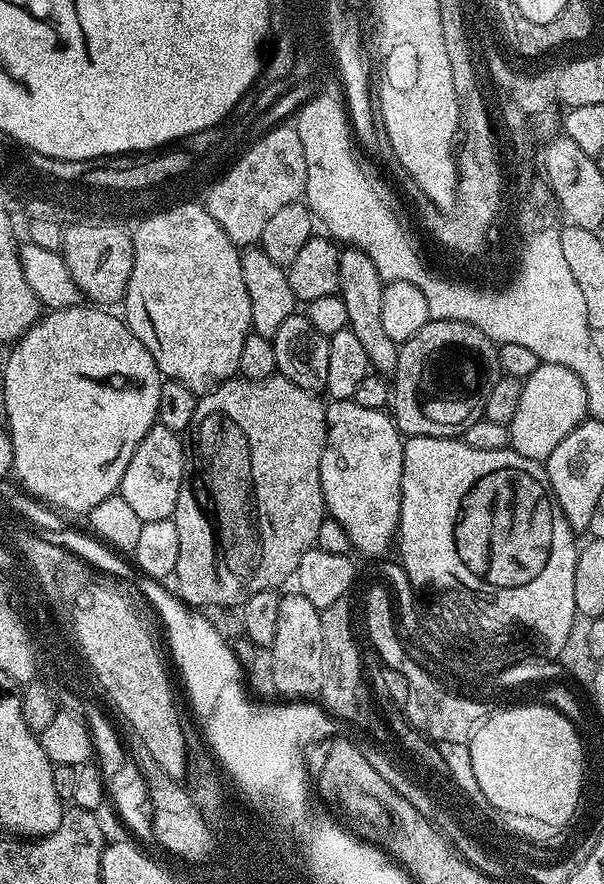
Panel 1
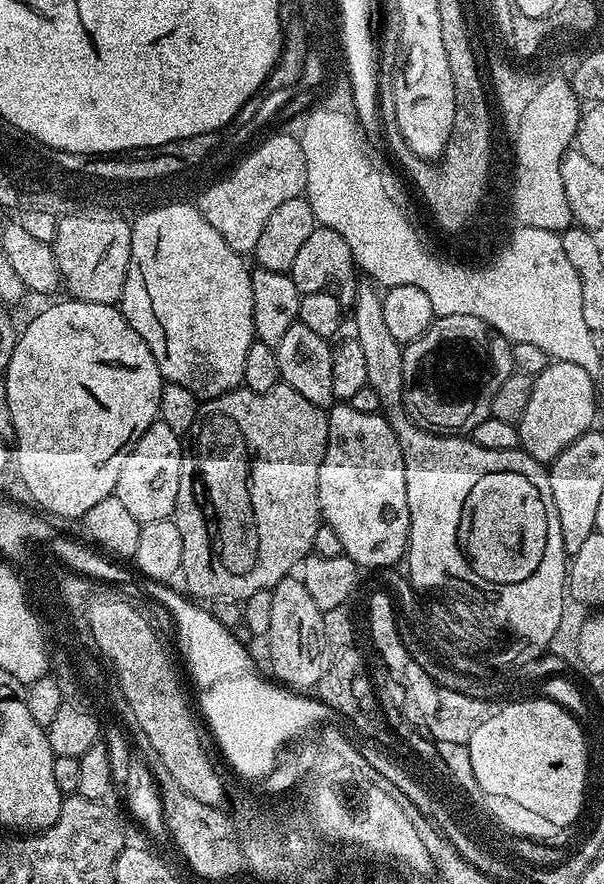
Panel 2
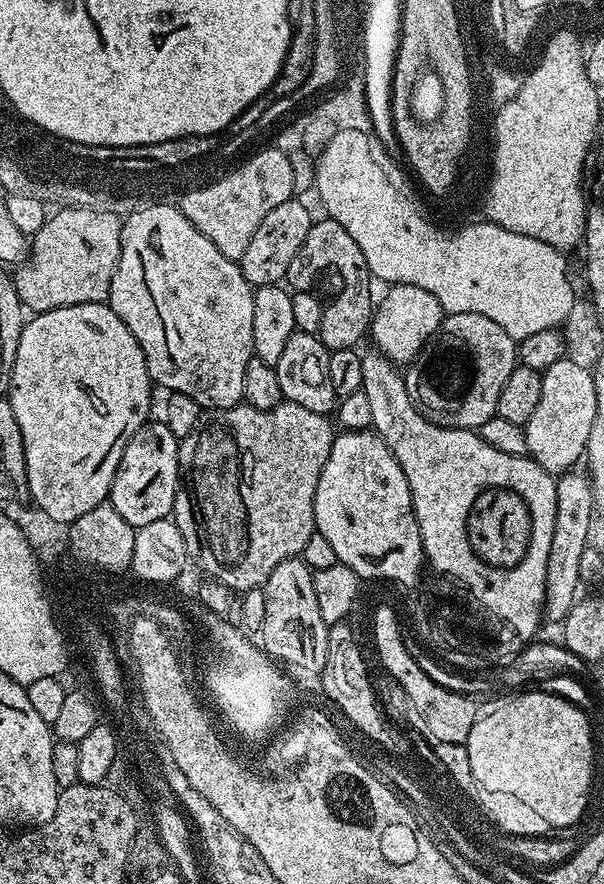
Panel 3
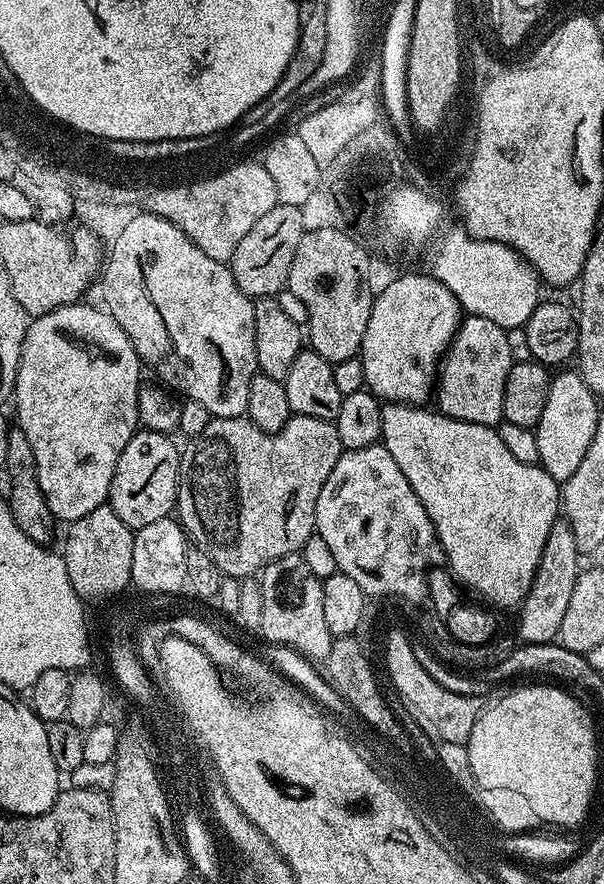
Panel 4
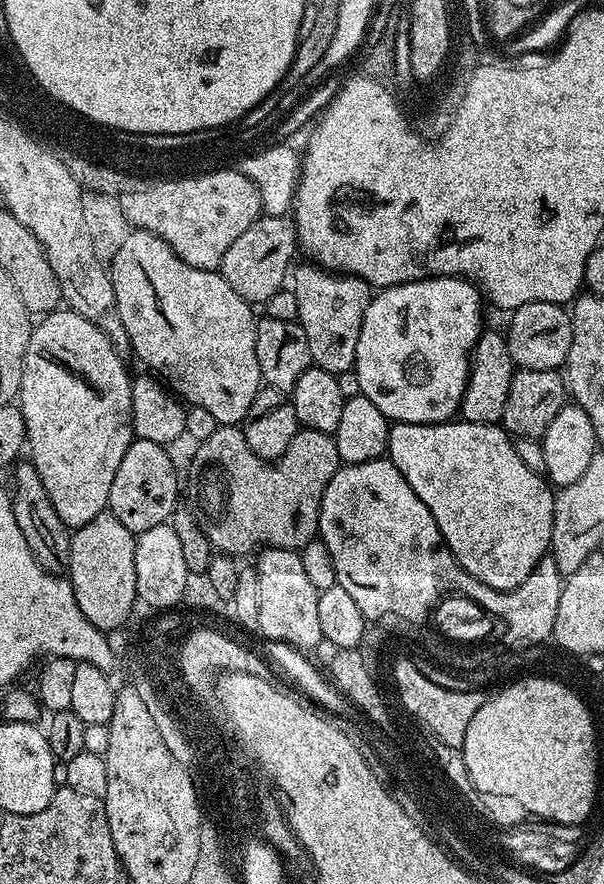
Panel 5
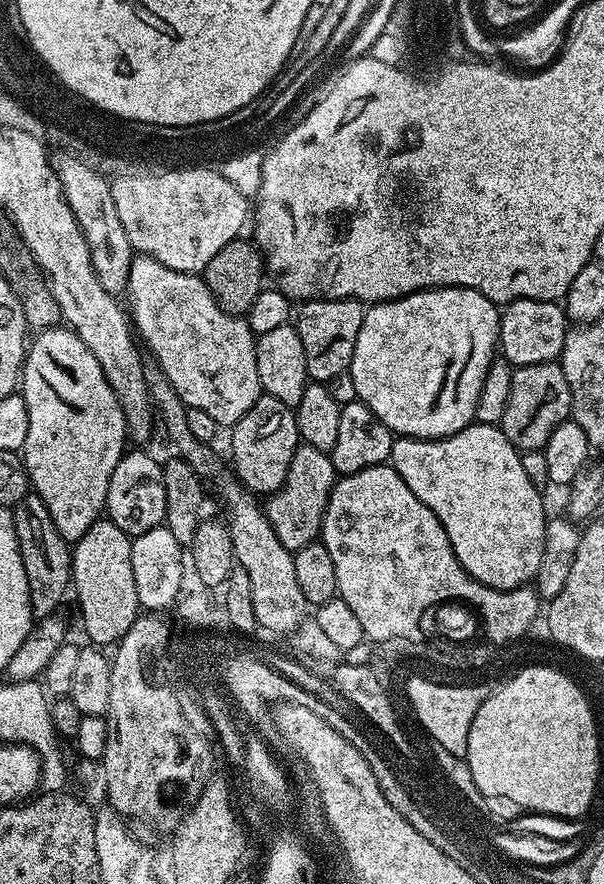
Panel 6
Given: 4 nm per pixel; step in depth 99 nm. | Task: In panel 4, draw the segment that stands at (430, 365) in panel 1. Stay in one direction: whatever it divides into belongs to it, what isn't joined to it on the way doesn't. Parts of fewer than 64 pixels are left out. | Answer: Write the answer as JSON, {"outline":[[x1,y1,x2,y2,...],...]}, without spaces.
{"outline":[[465,315,456,327,456,337,452,340,438,372,434,385,435,407,440,415,449,416,462,422,474,422,496,426,504,420,504,399,506,398,506,378,514,363,512,344,508,341,509,333,498,322,490,322,490,318,478,318]]}

